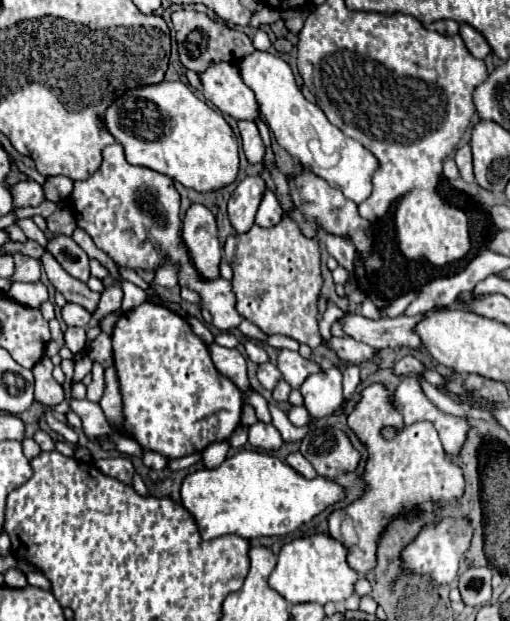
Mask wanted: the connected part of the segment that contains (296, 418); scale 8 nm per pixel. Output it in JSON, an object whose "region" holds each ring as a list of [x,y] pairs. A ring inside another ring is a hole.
{"region":[[[291,406],[289,408],[289,412],[287,412],[287,418],[289,418],[289,422],[293,424],[293,426],[305,426],[311,418],[309,418],[309,412],[303,408],[303,406]]]}

